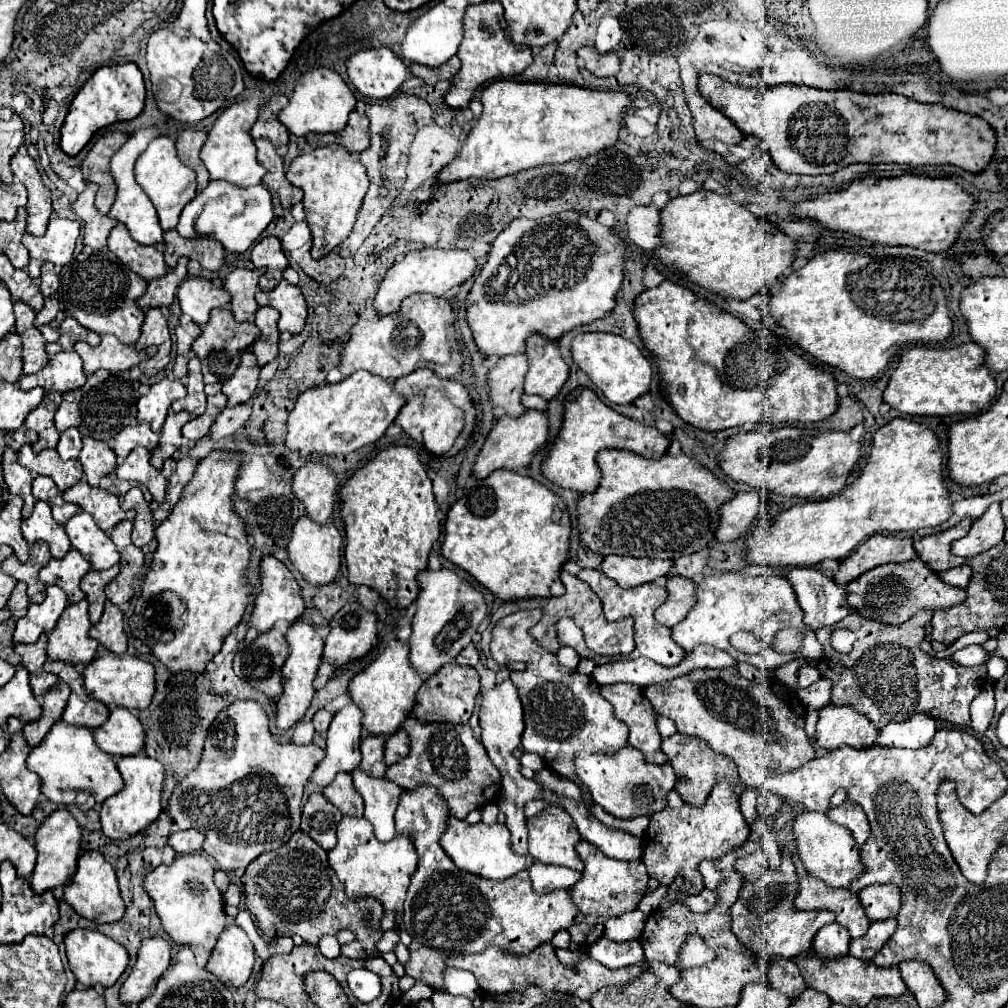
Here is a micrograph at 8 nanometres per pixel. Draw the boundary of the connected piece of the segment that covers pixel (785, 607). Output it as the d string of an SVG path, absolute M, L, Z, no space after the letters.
M713 573L697 585L697 603L687 619L673 627L673 641L681 645L687 653L697 645L707 643L715 649L727 651L733 659L737 659L737 649L731 647L729 635L737 631L749 631L765 645L771 645L775 633L783 627L797 627L803 633L803 649L799 653L803 655L803 661L821 659L823 649L815 639L815 633L805 627L795 591L785 577L743 577L739 573Z

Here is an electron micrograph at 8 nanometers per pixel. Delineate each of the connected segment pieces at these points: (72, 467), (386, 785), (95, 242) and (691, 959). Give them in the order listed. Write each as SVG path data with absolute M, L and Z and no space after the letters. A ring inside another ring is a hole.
M23 445L17 453L19 465L37 475L47 475L55 481L59 491L65 491L83 479L83 469L77 459L63 461L55 449L45 449L41 453L33 453L31 445Z
M361 769L351 773L355 789L365 801L365 819L371 821L373 833L379 841L391 841L395 837L395 809L399 805L399 797L403 793L401 787L387 779L373 779Z
M89 183L83 193L79 193L77 201L71 205L71 211L81 219L83 223L83 245L89 245L93 249L103 249L107 245L107 237L111 229L117 225L113 219L101 215L95 205L95 191L97 185Z
M689 935L689 937L685 939L676 967L678 969L699 967L699 965L705 965L705 963L713 961L713 957L715 957L713 949L709 949L709 947L705 945L705 941L701 941L701 937Z

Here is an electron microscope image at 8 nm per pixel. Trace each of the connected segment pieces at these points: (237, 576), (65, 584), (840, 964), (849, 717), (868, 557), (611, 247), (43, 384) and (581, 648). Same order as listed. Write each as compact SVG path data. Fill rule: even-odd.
M209 453L195 467L195 473L181 493L181 501L173 507L171 515L157 525L157 549L151 567L141 581L141 597L137 599L135 613L129 617L129 629L135 637L151 647L151 653L163 661L171 673L203 673L207 663L221 651L223 639L241 621L251 597L245 583L245 567L249 563L249 543L245 523L233 507L233 487L239 471L239 455ZM173 593L183 607L183 625L173 639L161 641L139 629L147 601Z
M71 549L71 551L67 551L67 555L63 559L51 559L47 563L47 567L41 569L39 579L45 585L61 587L65 591L69 603L77 603L77 601L85 599L83 591L79 589L79 581L89 569L91 569L89 561L77 549Z
M809 949L809 953L803 953L793 961L797 963L801 975L805 977L807 987L823 991L833 1003L839 1005L865 1007L875 997L899 997L907 991L897 967L877 967L873 965L873 961L863 961L851 955L837 957L837 961L821 961L821 957L813 953L813 949Z
M827 705L819 711L817 721L817 745L823 749L839 749L843 745L849 745L853 749L865 749L871 747L877 739L879 729L861 713L845 707Z
M873 535L869 541L859 545L859 549L841 561L837 583L847 585L861 573L869 571L871 567L883 565L883 563L903 563L909 559L915 559L917 553L913 549L913 539L905 537L893 537L893 535Z
M577 211L511 221L491 243L487 263L465 297L465 319L477 351L487 357L525 353L525 339L533 333L555 341L577 325L605 317L615 307L615 293L623 281L623 253L625 243L615 229L603 227L597 219L589 219Z
M61 351L53 355L41 373L23 375L19 379L19 387L29 391L33 387L41 387L45 393L65 393L85 385L85 373L81 367L81 357L75 351Z
M565 617L557 623L557 637L559 637L561 645L573 647L579 653L579 657L594 659L595 654L585 645L583 632L575 623L571 623L569 617Z

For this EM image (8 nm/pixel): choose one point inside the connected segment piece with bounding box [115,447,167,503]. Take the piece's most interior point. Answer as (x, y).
(136, 467)

